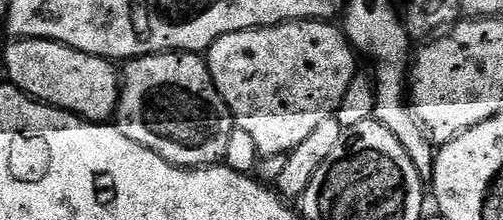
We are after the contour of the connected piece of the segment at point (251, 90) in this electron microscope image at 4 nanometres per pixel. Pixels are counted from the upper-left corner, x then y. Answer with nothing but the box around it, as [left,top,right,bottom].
[207,20,358,158]

